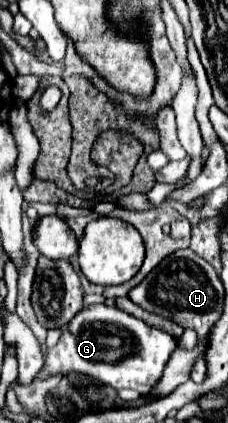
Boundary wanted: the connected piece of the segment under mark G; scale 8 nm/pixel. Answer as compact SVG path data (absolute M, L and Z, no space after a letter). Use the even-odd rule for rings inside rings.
M92 305L88 309L82 309L68 327L64 327L64 333L56 347L48 349L46 355L46 367L38 373L38 377L54 375L54 373L70 373L80 371L88 377L100 379L102 383L114 387L114 389L136 389L142 395L148 395L156 381L164 373L164 365L168 363L170 355L178 347L178 341L156 329L146 325L144 321L108 305ZM120 345L130 345L132 349L120 349Z

